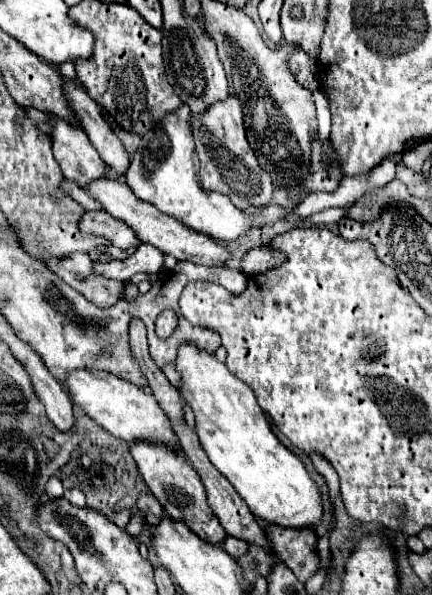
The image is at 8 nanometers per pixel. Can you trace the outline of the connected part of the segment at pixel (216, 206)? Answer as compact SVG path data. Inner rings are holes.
M179 105L175 111L167 113L157 121L157 127L161 131L161 137L141 137L139 149L133 155L131 167L127 171L127 185L139 199L149 201L159 211L181 219L195 231L205 231L207 235L213 235L213 239L225 243L231 243L237 237L245 235L251 227L265 227L287 219L289 211L279 205L263 207L259 215L255 215L255 219L247 217L225 195L203 189L203 185L199 183L199 159L195 153L191 135L191 111L187 105Z

